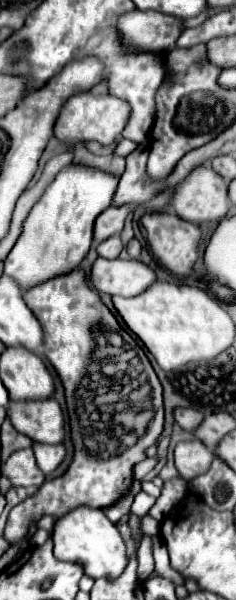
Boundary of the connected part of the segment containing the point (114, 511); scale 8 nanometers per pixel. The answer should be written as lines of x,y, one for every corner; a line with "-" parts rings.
134,480
134,486
132,486
132,490
122,498
122,500
118,500
118,504
112,504
112,506
108,506
106,510
104,510
104,514
108,516
108,520
112,520
114,524
122,518
122,516
126,516
128,512
130,512
130,506
132,506
132,498
136,496
140,492
140,482
138,480

